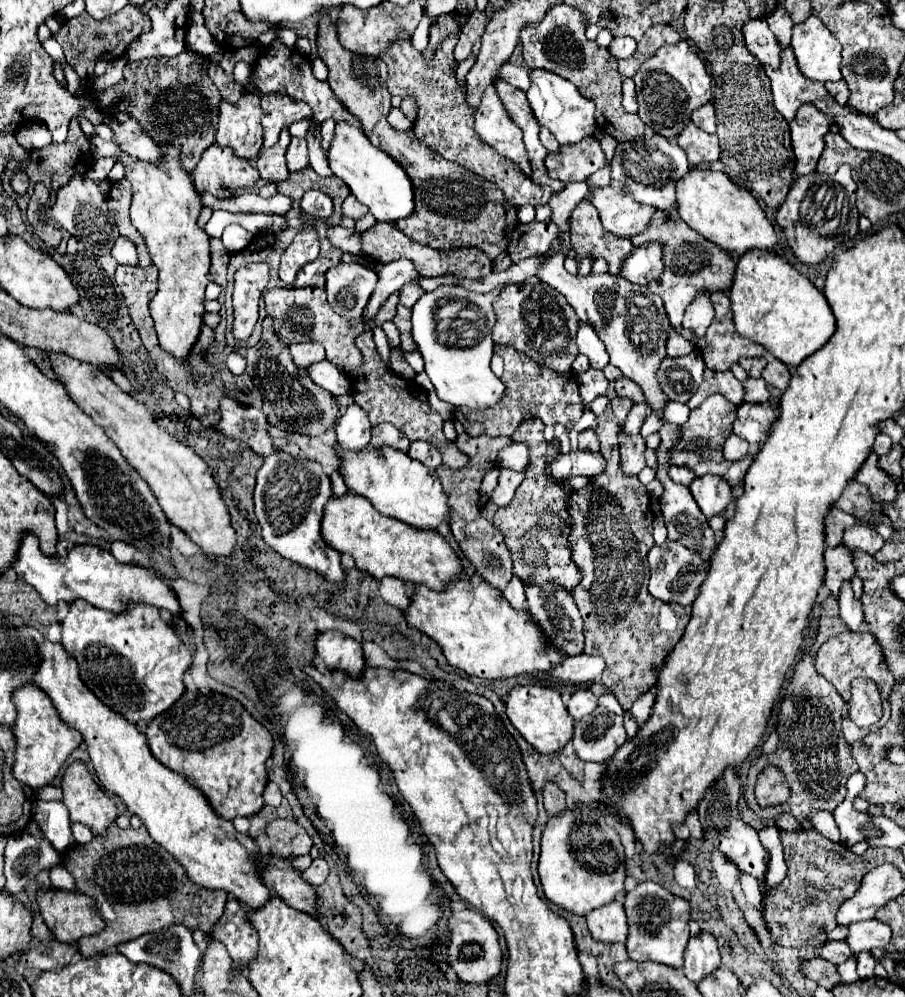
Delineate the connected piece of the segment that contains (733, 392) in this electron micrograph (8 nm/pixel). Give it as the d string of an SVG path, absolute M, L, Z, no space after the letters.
M707 368L705 374L703 374L703 382L701 382L699 390L689 398L687 406L689 408L697 408L711 394L723 394L729 402L739 406L743 402L743 384L733 376L731 370L715 372L715 370Z

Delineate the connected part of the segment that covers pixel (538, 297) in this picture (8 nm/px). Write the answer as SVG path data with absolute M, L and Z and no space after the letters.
M521 282L505 286L499 298L493 302L497 324L493 326L493 342L513 346L517 352L529 356L541 366L555 370L559 376L571 374L571 364L577 358L579 350L575 336L579 330L579 318L567 302L567 298L555 292L549 284Z

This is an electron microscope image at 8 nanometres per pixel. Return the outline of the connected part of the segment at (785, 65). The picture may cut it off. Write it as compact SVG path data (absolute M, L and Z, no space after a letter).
M785 48L781 52L781 68L771 70L765 68L765 74L771 80L773 100L777 112L791 122L795 118L795 112L801 104L811 100L829 100L829 112L835 112L837 104L831 100L831 94L821 82L813 82L797 68L797 60L793 56L791 48Z

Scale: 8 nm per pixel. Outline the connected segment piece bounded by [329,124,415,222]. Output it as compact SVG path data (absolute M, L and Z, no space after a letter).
M337 124L335 136L329 148L329 166L337 178L341 178L351 194L369 208L369 212L379 222L397 222L407 218L415 210L415 194L413 184L407 172L395 162L389 154L375 148L361 128L353 128L349 124Z

